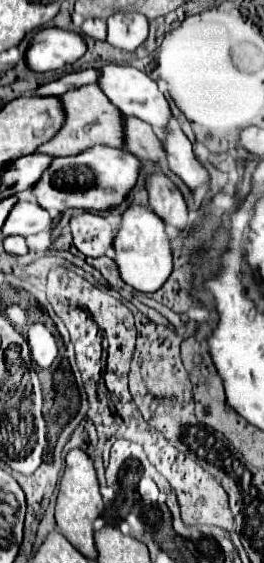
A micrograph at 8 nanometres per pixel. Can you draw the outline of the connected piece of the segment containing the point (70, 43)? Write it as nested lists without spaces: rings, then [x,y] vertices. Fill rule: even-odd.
[[[41,29],[29,43],[29,49],[25,53],[27,67],[31,71],[55,71],[63,65],[75,63],[83,53],[87,45],[81,35],[65,29]]]

